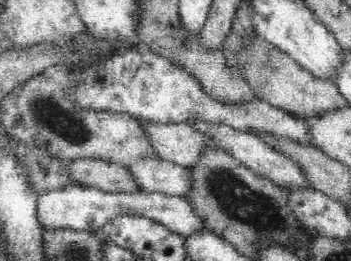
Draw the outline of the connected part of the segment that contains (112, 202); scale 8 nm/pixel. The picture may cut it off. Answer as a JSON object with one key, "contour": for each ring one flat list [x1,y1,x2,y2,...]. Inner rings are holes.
{"contour":[[82,185,66,186,64,189,40,194,37,201,37,218,45,231,73,229,100,233,103,225,106,225,115,215,128,212,160,222,185,239,205,229,202,216,198,215,186,198,146,190,136,191,136,193,104,193,99,189,86,188]]}

